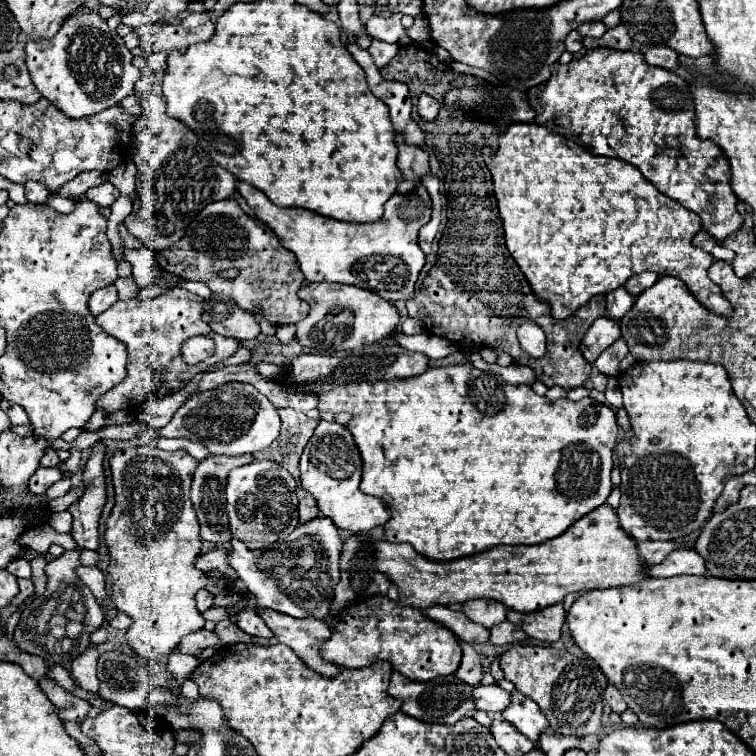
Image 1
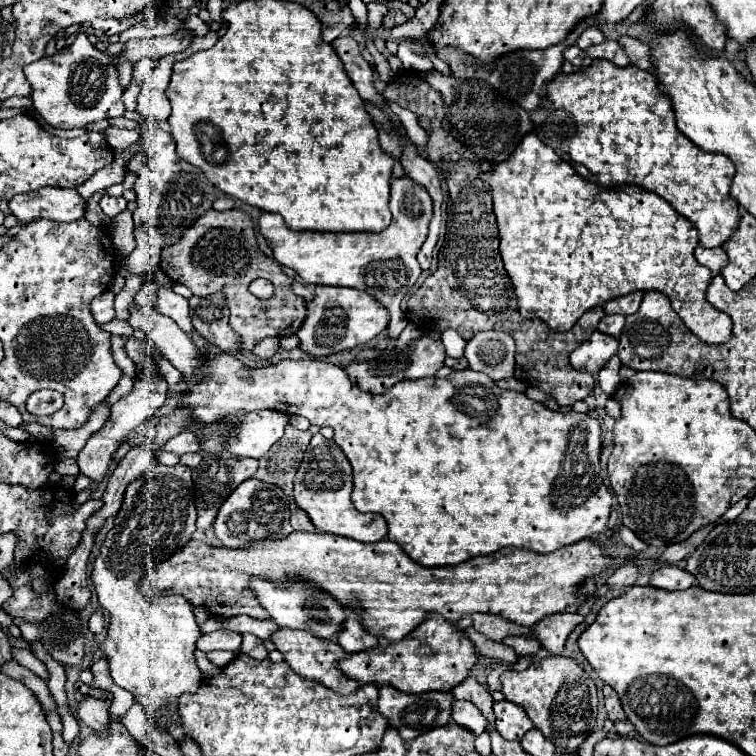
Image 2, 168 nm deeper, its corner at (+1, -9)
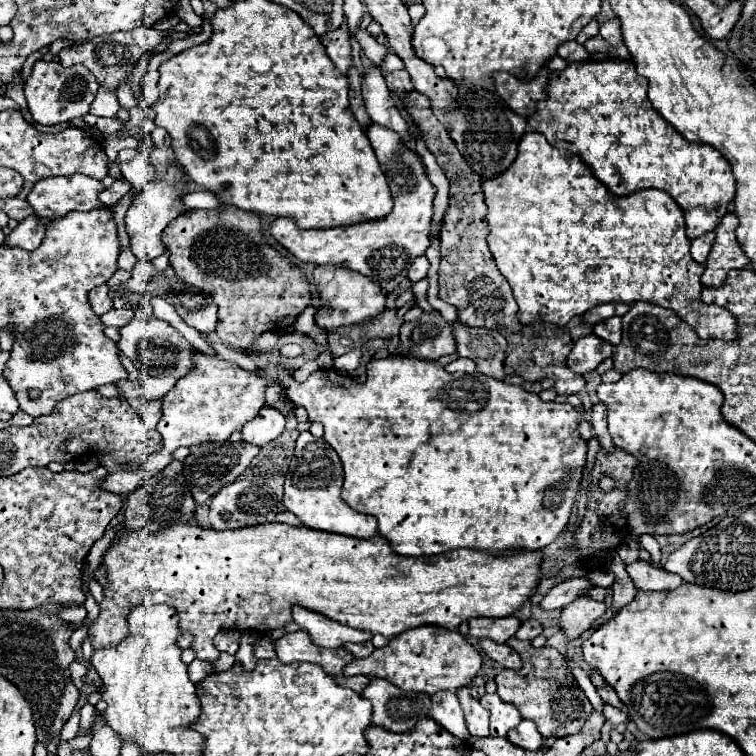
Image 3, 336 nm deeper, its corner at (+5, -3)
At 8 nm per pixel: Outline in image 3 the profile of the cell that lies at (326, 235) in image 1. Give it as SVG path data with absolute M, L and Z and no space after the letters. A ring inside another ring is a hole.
M372 123L366 129L366 137L370 139L370 145L388 179L390 191L394 193L394 209L384 219L334 229L300 229L292 219L280 217L270 225L270 233L300 261L314 265L344 265L370 279L378 279L378 285L384 287L384 291L392 291L406 279L406 267L410 267L410 263L414 263L414 259L424 255L430 247L428 235L436 189L428 181L426 167L418 153L410 151L398 133Z

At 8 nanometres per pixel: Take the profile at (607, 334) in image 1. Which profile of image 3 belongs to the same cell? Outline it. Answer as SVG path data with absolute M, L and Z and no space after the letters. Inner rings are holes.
M586 335L582 337L570 351L566 365L578 373L584 375L588 371L594 371L606 357L610 357L614 351L614 347L610 347L608 343L602 343L602 339L598 339L596 335Z

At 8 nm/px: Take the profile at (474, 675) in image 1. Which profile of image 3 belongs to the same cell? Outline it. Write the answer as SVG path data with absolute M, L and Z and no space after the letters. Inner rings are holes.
M462 687L456 691L460 705L464 709L464 717L466 717L466 727L470 731L470 735L474 737L488 737L488 719L486 719L486 709L478 703L478 699L470 697L470 687Z

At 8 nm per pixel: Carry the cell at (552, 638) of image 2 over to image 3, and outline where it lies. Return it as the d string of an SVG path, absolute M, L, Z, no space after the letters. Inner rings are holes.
M578 597L568 607L562 609L560 629L566 633L568 639L576 639L586 629L592 629L594 621L600 619L606 611L604 603L598 603L590 597Z

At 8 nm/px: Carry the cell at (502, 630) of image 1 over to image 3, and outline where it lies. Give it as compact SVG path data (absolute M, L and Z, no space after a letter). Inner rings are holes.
M528 619L520 625L516 637L518 639L524 639L524 641L532 641L534 637L538 637L542 633L542 625L536 621L536 619Z

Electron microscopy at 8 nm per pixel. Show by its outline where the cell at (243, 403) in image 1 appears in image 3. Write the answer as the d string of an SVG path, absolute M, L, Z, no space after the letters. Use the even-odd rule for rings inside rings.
M262 407L260 415L242 427L242 441L252 445L266 445L284 431L284 415L272 407Z

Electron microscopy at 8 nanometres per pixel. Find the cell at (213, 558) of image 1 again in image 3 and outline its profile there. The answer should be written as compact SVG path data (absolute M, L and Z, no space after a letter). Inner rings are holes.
M182 515L180 519L168 523L166 527L162 527L162 531L158 533L150 533L146 535L144 531L130 531L130 533L124 533L122 537L114 539L112 545L104 551L102 555L102 567L106 569L106 579L108 583L104 585L104 599L100 601L100 613L98 617L88 625L88 637L92 641L92 647L94 649L106 649L106 647L114 647L118 645L122 639L128 637L128 623L126 623L126 617L128 617L128 611L134 607L134 605L140 605L140 603L166 603L170 607L176 609L178 617L180 617L180 631L188 631L192 633L194 641L192 641L192 651L196 653L198 659L202 661L208 661L208 663L214 663L220 655L218 655L218 649L214 647L212 639L218 631L222 629L236 629L236 631L254 631L254 633L260 633L260 635L268 635L272 633L274 629L282 629L286 623L292 621L292 607L294 605L300 605L308 611L316 611L320 615L326 615L342 625L348 625L348 627L354 627L354 629L364 629L364 631L370 631L370 633L380 633L384 637L394 637L402 631L408 631L408 629L414 629L414 627L420 627L420 625L438 625L438 627L444 627L444 629L456 629L462 621L468 621L472 617L506 617L510 613L514 613L516 609L520 609L530 593L534 591L536 583L540 581L540 561L542 561L542 553L540 551L516 551L516 553L504 553L500 557L494 557L486 551L472 551L472 549L454 549L454 551L444 551L444 553L438 553L438 555L430 555L430 557L400 557L396 555L390 545L382 539L382 537L374 537L374 539L350 539L350 537L342 537L342 535L336 535L336 533L324 533L324 531L314 531L314 529L308 529L308 527L290 527L290 525L284 525L284 523L262 523L262 525L250 525L250 527L240 527L240 529L232 529L232 531L216 531L216 529L204 529L200 525L194 525L190 523L188 519L192 519L194 515Z

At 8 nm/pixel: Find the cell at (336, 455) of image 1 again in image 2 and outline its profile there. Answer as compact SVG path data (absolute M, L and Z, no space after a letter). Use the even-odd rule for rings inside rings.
M316 433L296 471L296 479L294 479L296 505L308 513L310 521L316 525L318 531L350 537L362 543L376 543L384 539L388 533L384 517L376 513L360 513L350 501L352 487L354 485L352 485L350 461L332 439L326 439L322 433Z

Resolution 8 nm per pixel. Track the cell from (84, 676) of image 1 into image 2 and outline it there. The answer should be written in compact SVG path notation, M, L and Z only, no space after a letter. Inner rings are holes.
M86 695L86 699L78 703L76 713L96 733L104 733L106 725L110 723L110 719L108 719L108 701L100 701L92 695Z

